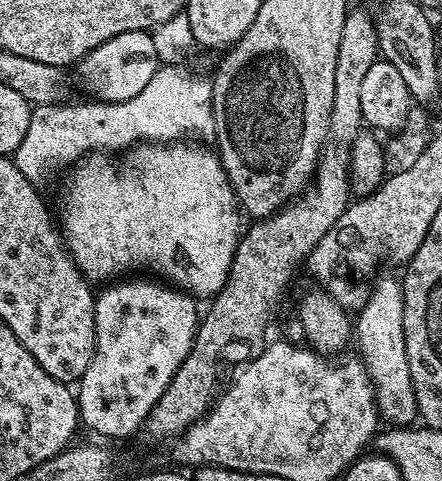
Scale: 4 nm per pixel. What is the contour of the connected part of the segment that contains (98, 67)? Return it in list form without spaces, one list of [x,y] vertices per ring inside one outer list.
[[[127,32],[110,38],[110,42],[102,42],[90,54],[79,61],[78,68],[84,71],[84,84],[91,95],[98,100],[110,102],[126,102],[126,98],[134,98],[154,78],[154,74],[162,63],[154,42],[148,32]]]

